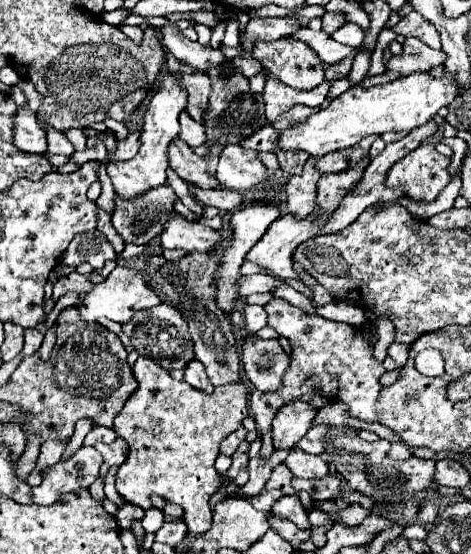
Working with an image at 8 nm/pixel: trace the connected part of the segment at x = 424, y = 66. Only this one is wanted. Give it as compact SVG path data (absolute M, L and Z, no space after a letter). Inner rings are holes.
M404 38L402 52L392 56L386 62L386 68L402 74L412 74L412 72L428 72L444 62L446 62L446 54L442 50L440 52L432 50L418 38Z

